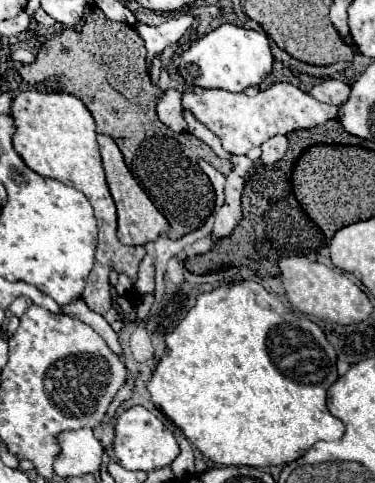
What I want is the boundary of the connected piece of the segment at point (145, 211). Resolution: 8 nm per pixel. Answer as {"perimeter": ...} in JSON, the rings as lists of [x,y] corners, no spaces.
{"perimeter":[[[99,134],[97,142],[101,146],[101,158],[103,158],[103,168],[105,168],[105,176],[107,176],[107,184],[111,190],[111,196],[117,204],[117,236],[123,244],[129,246],[137,246],[137,244],[147,244],[157,240],[161,234],[167,232],[169,222],[165,220],[165,216],[155,208],[155,204],[149,200],[149,196],[143,192],[143,188],[135,182],[135,178],[131,176],[129,168],[123,162],[123,154],[119,152],[117,144],[113,142],[111,136]]]}

